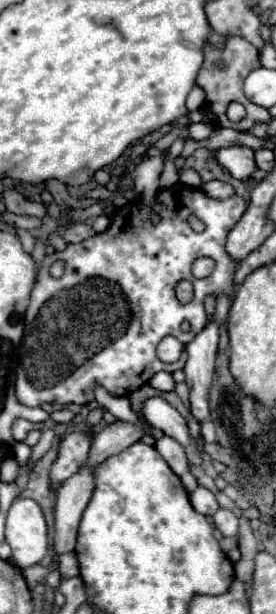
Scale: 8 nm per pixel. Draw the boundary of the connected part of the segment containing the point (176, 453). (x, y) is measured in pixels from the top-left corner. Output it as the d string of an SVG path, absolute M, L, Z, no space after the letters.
M165 435L165 437L161 437L161 439L155 443L155 449L157 449L159 455L167 461L167 465L181 477L181 481L183 481L187 493L193 493L199 483L195 481L195 477L193 477L193 475L189 473L189 469L187 469L187 455L185 455L183 445L181 445L177 439Z

